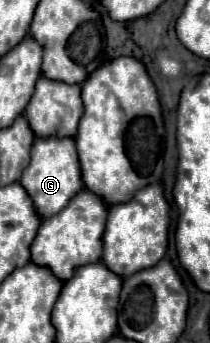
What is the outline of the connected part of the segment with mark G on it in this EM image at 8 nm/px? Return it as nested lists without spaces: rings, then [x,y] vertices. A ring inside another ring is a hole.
[[[71,137],[35,139],[31,161],[25,167],[19,183],[25,187],[25,191],[33,199],[33,207],[41,219],[47,219],[49,215],[55,215],[57,211],[61,211],[61,207],[65,207],[65,203],[69,203],[69,199],[73,199],[73,195],[77,195],[77,191],[83,189],[75,141]]]

